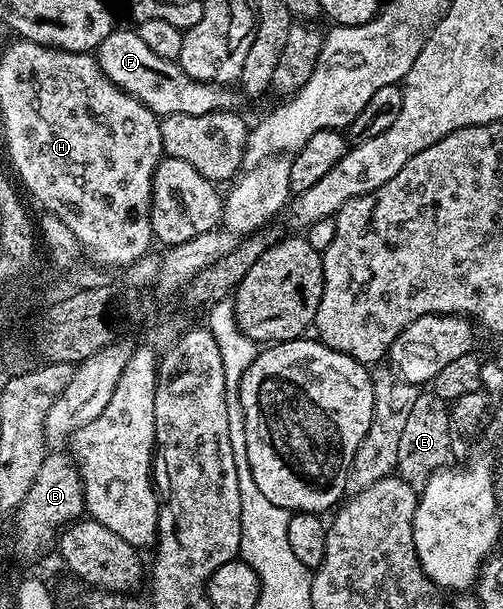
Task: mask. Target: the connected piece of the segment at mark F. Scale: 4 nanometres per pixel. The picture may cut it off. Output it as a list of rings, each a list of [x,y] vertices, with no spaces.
[[[132,28],[112,30],[110,36],[106,36],[106,40],[102,40],[102,44],[96,47],[94,57],[104,75],[118,89],[125,90],[134,100],[138,100],[158,116],[166,114],[202,116],[212,114],[216,110],[235,111],[236,105],[240,102],[241,95],[235,89],[232,91],[232,88],[224,84],[198,82],[186,76],[179,61],[162,60],[147,47],[142,36],[138,36]]]

